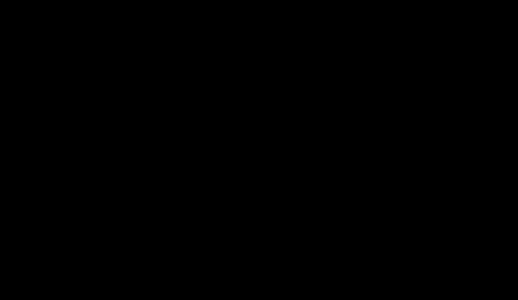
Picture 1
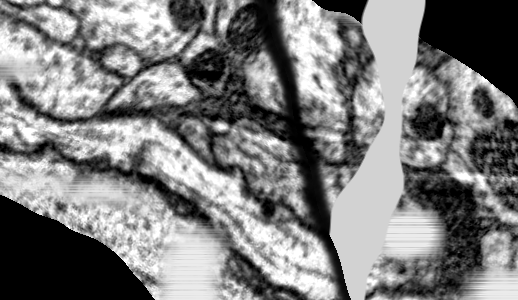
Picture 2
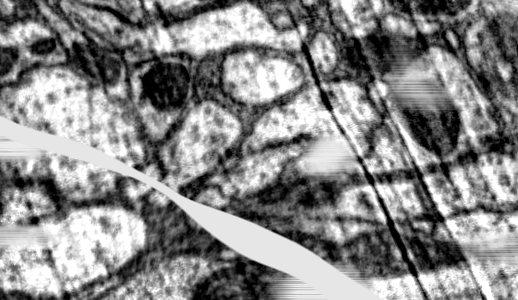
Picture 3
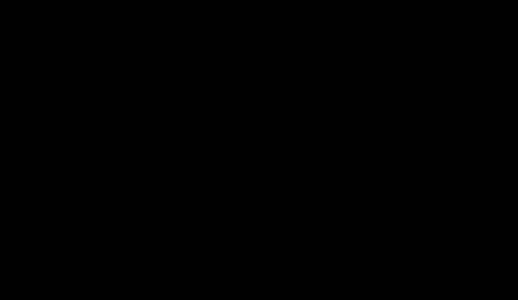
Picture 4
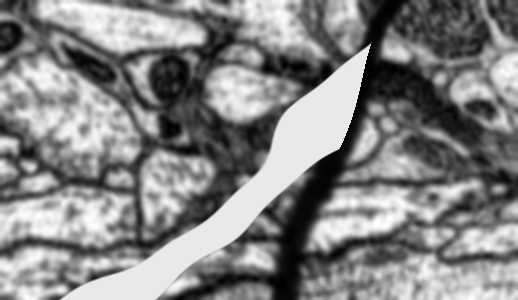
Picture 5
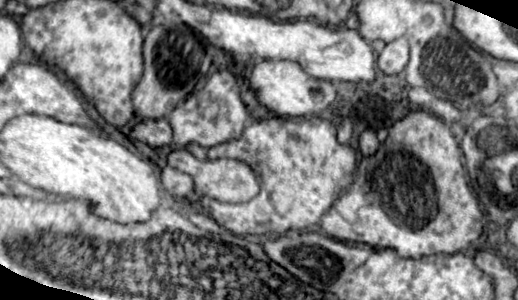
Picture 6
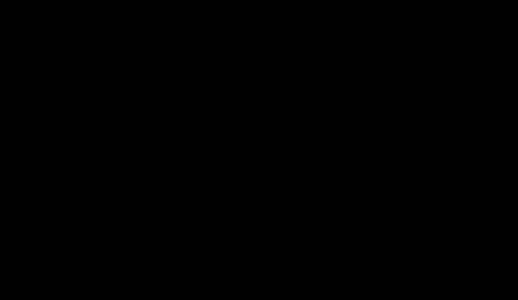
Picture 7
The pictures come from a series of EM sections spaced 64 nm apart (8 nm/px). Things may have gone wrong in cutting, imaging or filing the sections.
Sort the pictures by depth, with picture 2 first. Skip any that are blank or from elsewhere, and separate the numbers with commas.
2, 5, 3, 6

